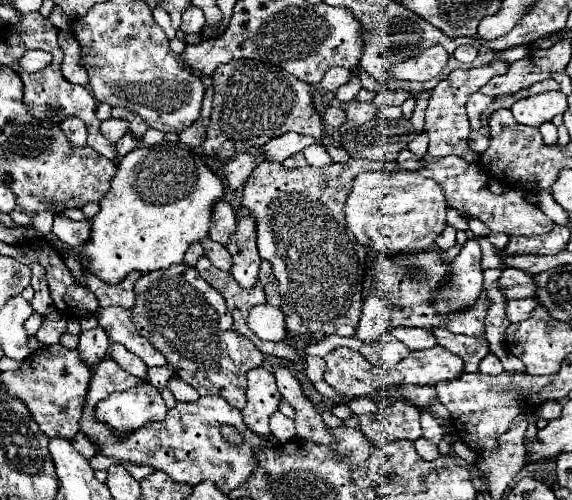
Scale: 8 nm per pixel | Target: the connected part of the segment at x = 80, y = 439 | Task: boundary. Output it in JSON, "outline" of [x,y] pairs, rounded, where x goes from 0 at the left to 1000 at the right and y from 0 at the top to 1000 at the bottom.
{"outline":[[[136,864],[136,872],[126,880],[126,888],[147,916],[157,916],[157,912],[168,908],[164,888],[157,888],[157,880],[150,880],[150,872],[143,872],[143,864]]]}

